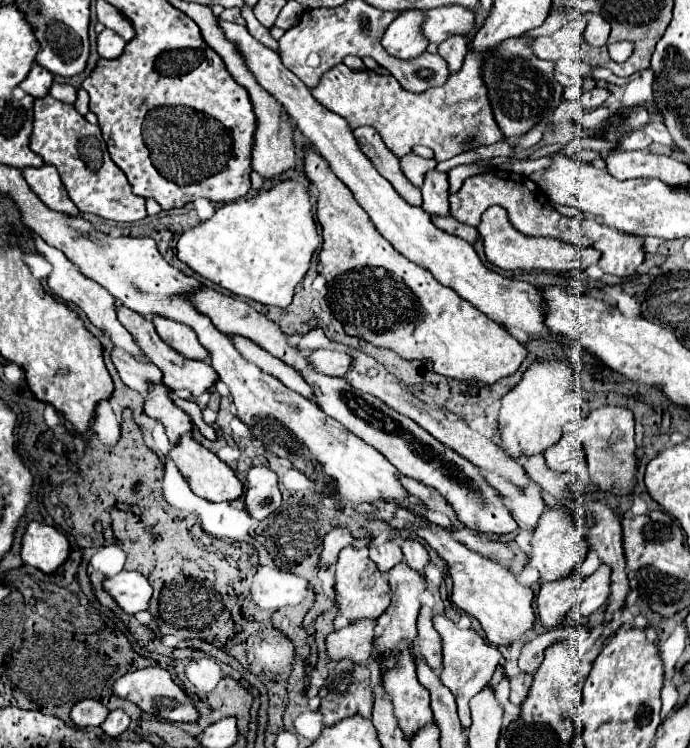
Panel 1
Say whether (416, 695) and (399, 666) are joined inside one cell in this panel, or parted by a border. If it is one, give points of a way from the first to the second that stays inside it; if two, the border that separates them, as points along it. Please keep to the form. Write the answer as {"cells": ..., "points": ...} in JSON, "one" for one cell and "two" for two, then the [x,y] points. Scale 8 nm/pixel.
{"cells":"one","points":[[406,681]]}

